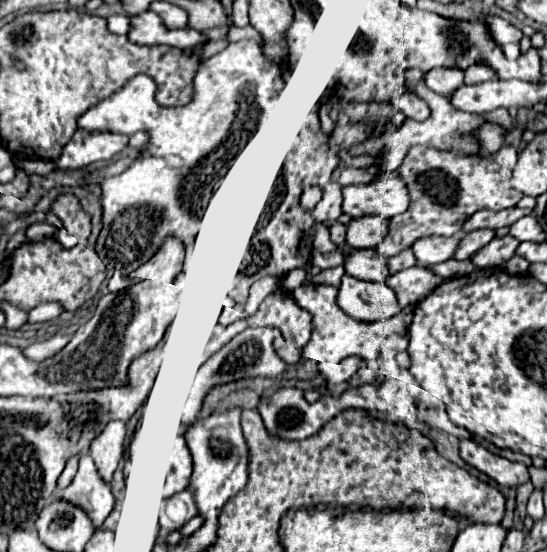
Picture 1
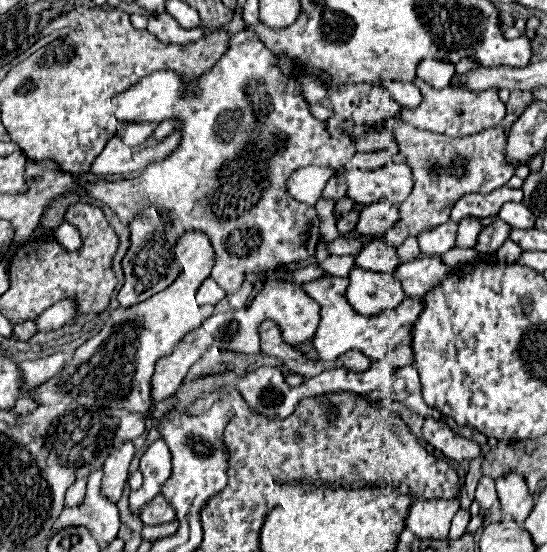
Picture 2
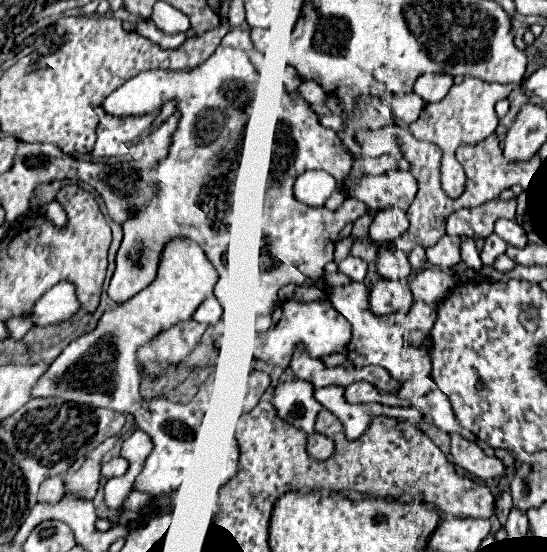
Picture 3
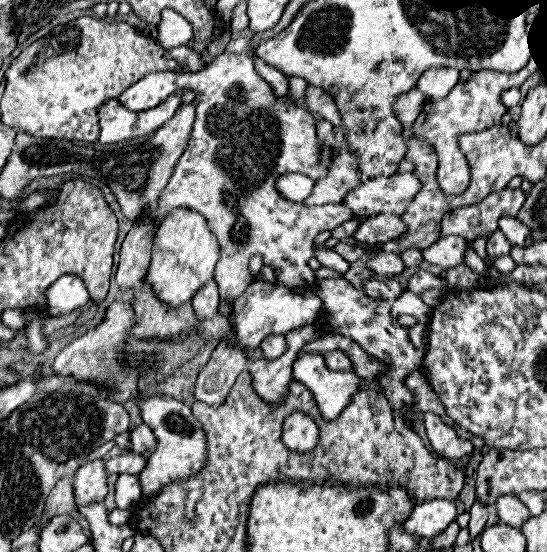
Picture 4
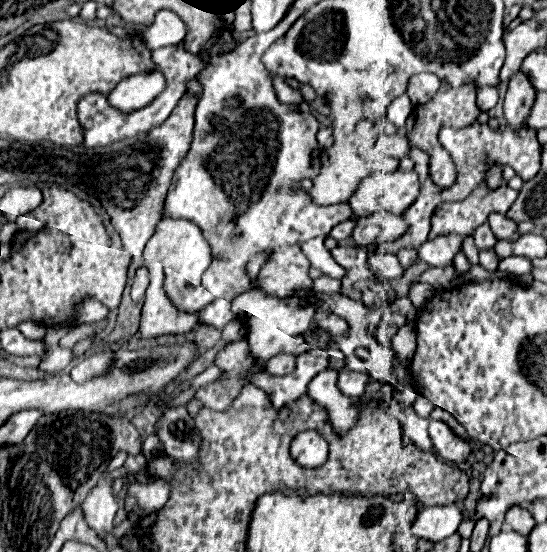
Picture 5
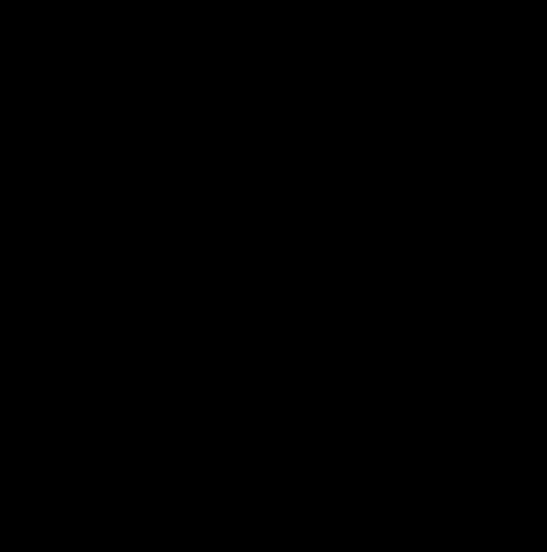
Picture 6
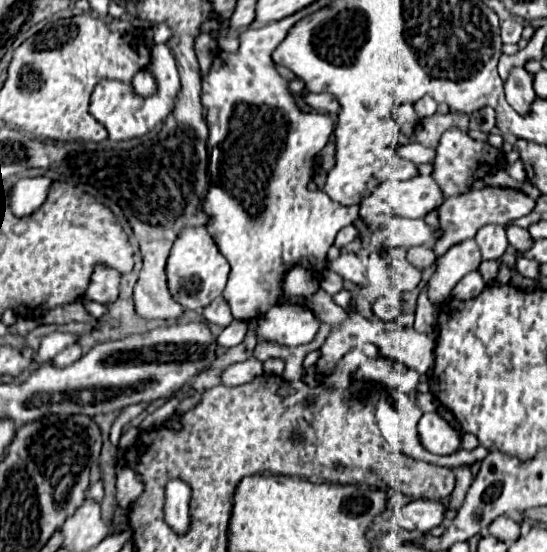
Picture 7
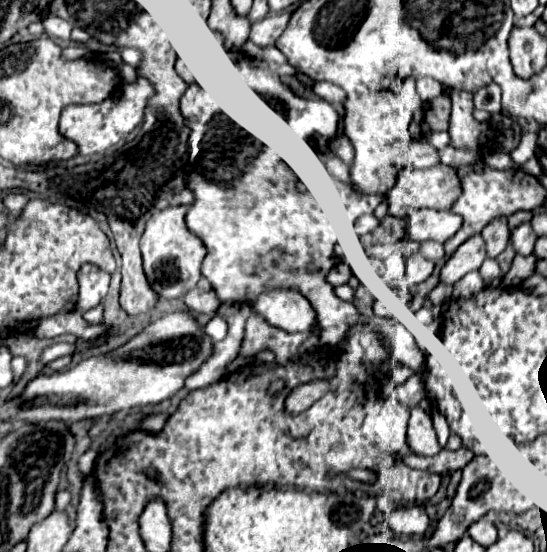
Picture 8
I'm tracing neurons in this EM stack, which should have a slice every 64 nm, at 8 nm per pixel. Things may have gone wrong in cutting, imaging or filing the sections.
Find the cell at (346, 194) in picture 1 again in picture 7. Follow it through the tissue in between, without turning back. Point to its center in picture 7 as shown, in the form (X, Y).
(413, 199)

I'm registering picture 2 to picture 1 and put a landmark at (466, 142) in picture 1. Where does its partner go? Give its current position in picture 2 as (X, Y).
(458, 125)

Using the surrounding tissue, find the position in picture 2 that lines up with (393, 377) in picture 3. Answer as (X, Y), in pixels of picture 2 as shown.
(365, 359)

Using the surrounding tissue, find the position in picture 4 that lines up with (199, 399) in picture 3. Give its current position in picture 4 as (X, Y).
(201, 396)

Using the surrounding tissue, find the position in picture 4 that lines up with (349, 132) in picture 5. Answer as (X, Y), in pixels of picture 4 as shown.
(350, 131)

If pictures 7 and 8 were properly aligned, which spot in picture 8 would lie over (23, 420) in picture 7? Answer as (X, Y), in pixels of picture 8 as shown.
(7, 423)

